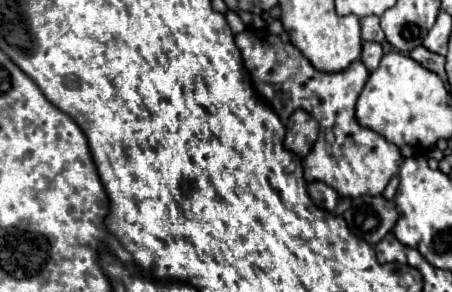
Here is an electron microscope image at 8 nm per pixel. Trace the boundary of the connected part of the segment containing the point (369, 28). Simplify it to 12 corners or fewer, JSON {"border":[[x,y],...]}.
{"border":[[378,16],[360,18],[362,40],[382,42]]}

